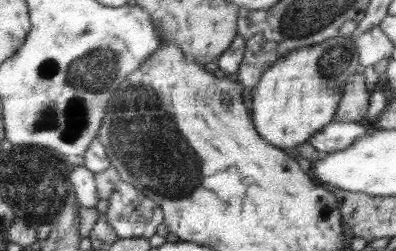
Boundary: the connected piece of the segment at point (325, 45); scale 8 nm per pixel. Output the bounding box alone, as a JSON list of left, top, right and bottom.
[250,36,359,151]

